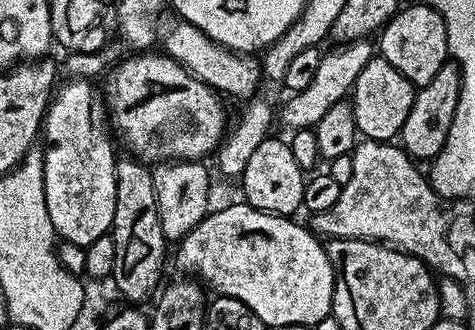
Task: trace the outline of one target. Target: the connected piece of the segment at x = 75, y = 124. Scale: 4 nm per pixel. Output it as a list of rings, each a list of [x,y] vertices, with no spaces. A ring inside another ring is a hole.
[[[73,78],[68,81],[70,84],[62,83],[49,101],[43,125],[43,144],[44,140],[46,144],[43,152],[43,194],[47,198],[47,214],[51,214],[53,231],[64,243],[84,249],[95,242],[95,238],[110,235],[115,218],[115,174],[119,159],[118,153],[113,153],[115,140],[107,123],[107,105],[98,85],[96,88],[87,81],[85,78]]]

